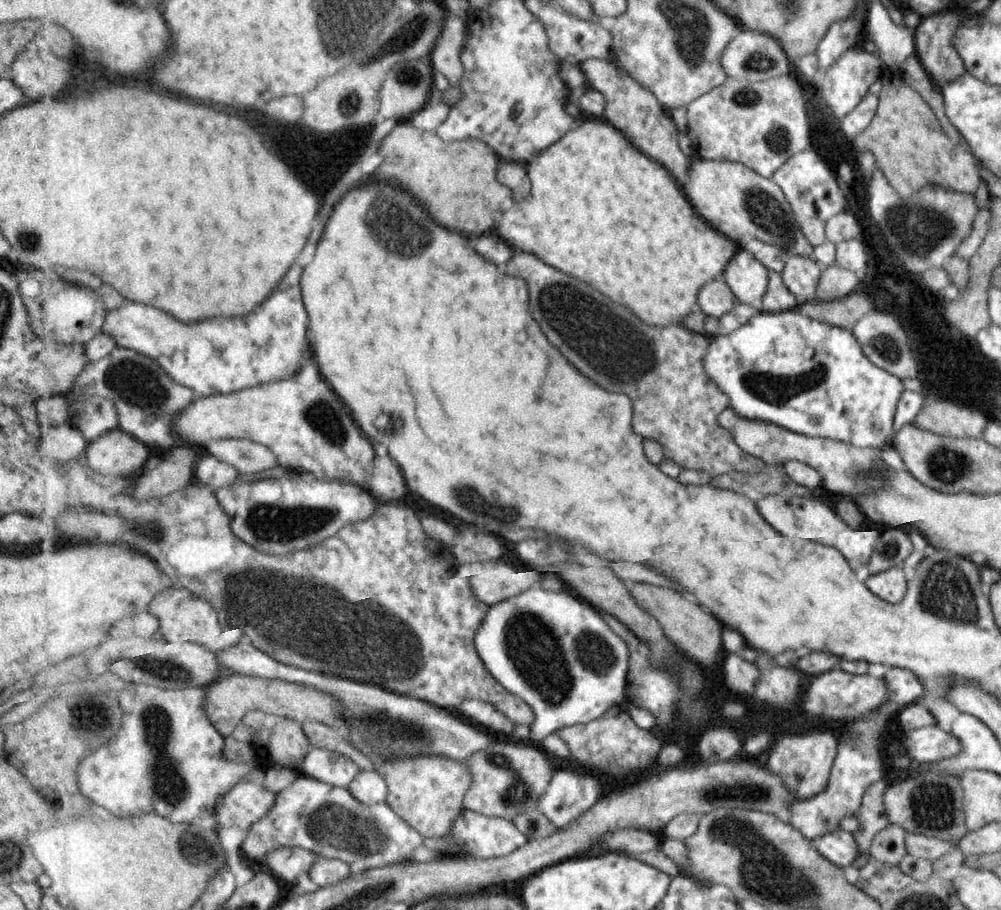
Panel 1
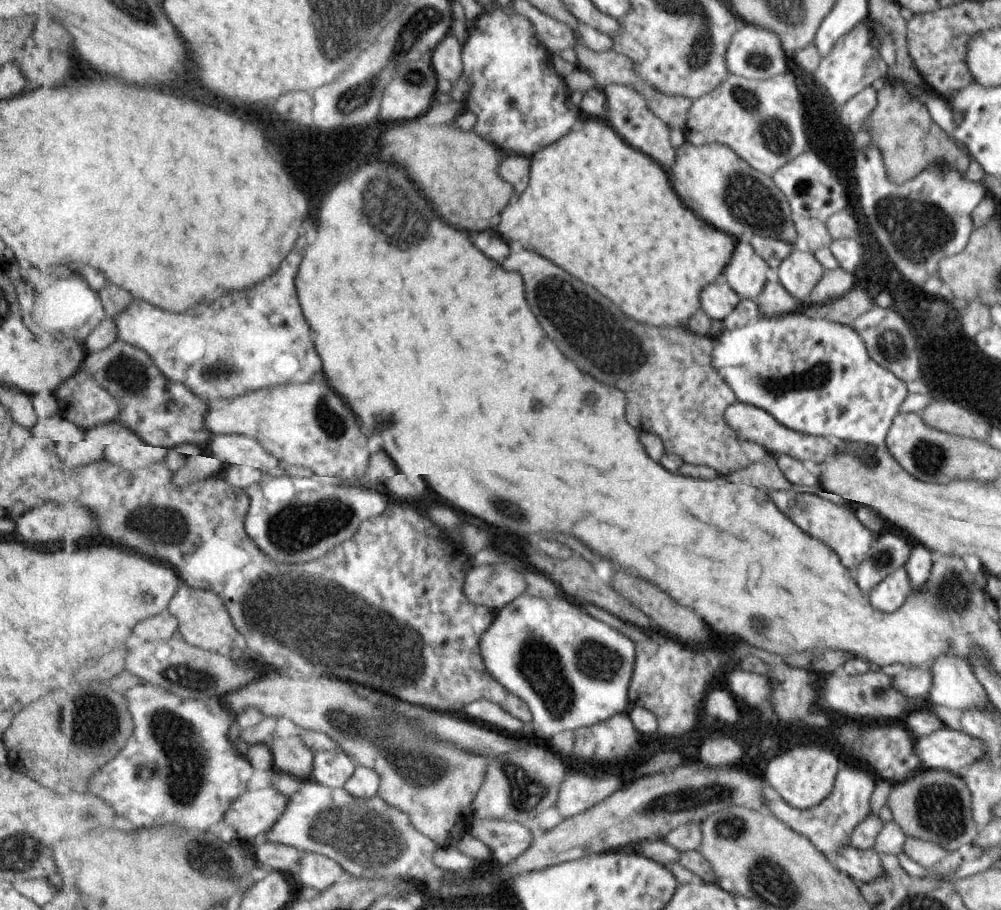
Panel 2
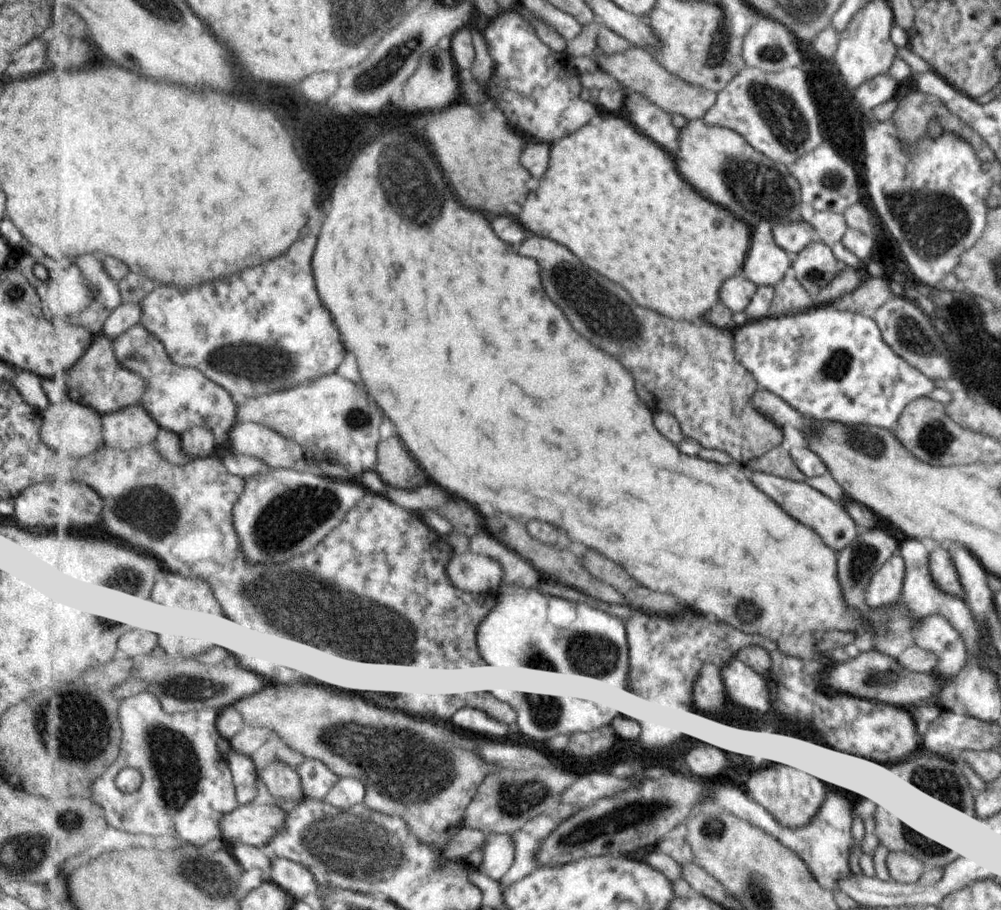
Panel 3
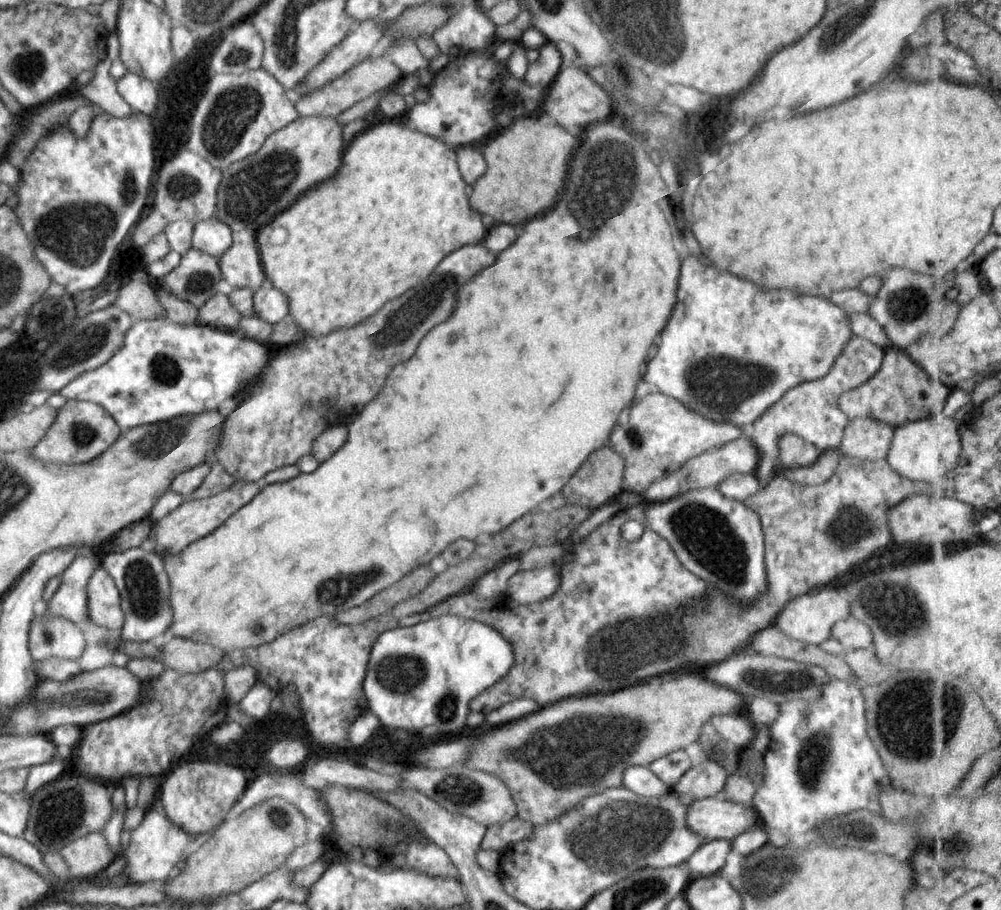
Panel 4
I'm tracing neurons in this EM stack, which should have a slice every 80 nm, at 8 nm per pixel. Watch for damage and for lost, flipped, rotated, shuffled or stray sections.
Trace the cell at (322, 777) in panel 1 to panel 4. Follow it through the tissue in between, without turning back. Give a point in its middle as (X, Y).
(669, 768)

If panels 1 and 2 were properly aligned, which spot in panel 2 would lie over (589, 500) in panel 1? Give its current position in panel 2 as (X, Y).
(610, 499)

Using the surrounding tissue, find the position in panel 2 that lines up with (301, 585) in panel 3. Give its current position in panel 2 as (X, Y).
(310, 597)

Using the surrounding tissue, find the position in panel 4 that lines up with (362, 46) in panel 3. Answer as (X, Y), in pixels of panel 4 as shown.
(650, 61)

